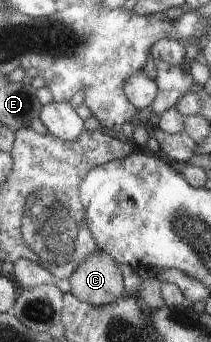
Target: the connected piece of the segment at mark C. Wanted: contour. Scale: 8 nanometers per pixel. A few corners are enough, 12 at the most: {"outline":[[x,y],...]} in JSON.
{"outline":[[100,250],[78,263],[70,295],[94,307],[125,295],[118,264]]}

